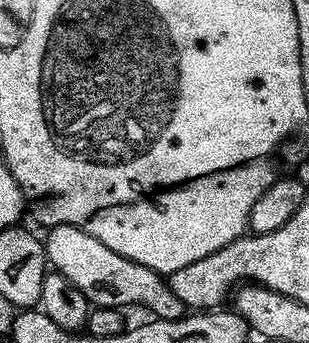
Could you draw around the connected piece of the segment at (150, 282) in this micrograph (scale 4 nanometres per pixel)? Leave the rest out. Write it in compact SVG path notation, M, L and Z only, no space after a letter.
M58 225L47 232L48 239L43 240L44 253L51 270L66 277L74 289L78 289L88 298L89 304L96 307L114 307L129 309L135 303L141 303L146 310L158 319L180 319L186 314L182 300L172 291L172 284L165 276L156 271L138 265L114 249L106 249L98 237L90 237L81 227Z

